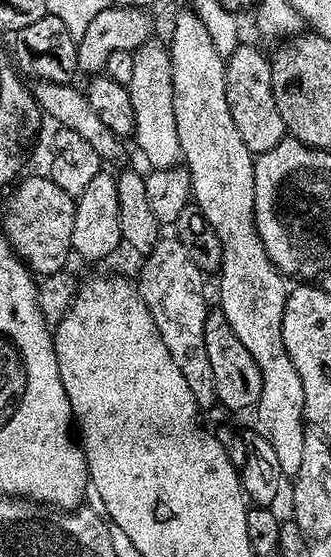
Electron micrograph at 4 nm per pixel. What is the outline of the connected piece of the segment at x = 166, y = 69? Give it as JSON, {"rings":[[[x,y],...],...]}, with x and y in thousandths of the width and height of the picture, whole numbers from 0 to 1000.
{"rings":[[[450,74],[405,93],[411,131],[399,131],[393,172],[405,197],[402,255],[417,255],[429,278],[465,303],[526,303],[553,284],[544,246],[532,239],[526,162],[520,160],[520,110],[498,75]]]}

